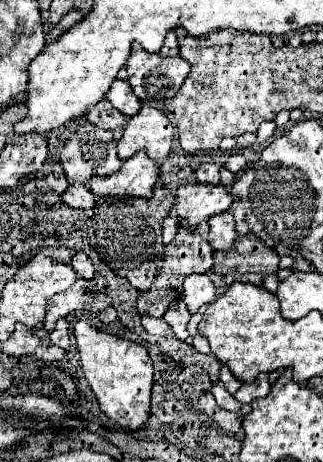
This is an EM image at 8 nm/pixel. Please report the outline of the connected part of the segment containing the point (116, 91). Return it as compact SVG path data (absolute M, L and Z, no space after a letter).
M114 80L106 98L126 116L134 116L140 110L140 100L134 96L132 86L126 80Z

